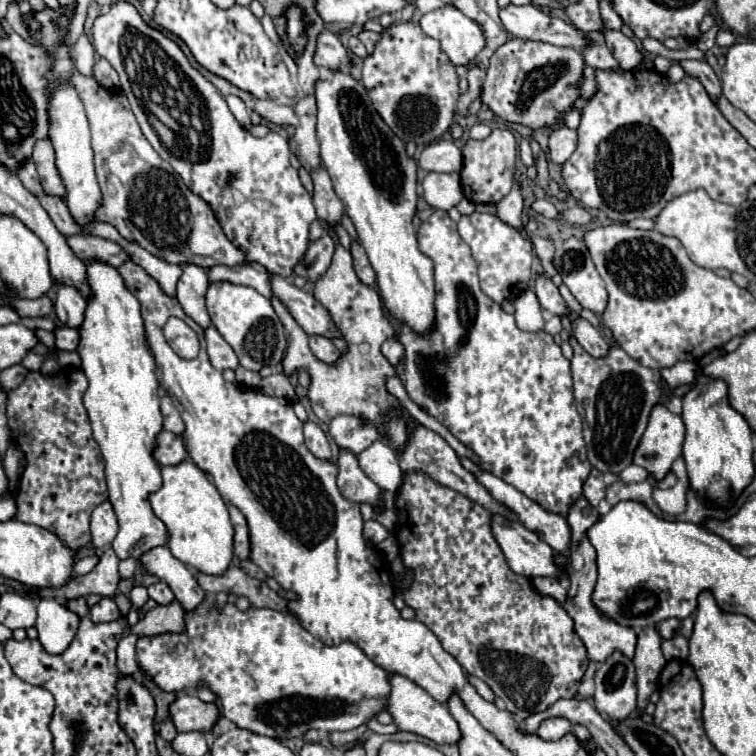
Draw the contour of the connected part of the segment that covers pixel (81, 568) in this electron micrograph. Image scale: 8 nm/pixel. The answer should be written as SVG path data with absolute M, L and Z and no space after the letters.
M97 555L83 557L81 561L75 563L75 573L77 573L77 575L85 575L85 573L89 573L89 571L95 567L95 563L99 563L99 557L97 557Z

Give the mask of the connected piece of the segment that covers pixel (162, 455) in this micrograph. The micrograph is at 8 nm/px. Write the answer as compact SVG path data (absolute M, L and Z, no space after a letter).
M161 431L157 439L155 459L159 465L179 465L187 459L187 451L183 445L183 439L179 435L171 435L171 431Z

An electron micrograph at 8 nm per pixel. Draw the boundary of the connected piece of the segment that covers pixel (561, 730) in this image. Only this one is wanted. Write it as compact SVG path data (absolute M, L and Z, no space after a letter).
M545 719L539 729L537 735L545 741L557 741L561 739L565 733L571 731L571 723L567 719Z

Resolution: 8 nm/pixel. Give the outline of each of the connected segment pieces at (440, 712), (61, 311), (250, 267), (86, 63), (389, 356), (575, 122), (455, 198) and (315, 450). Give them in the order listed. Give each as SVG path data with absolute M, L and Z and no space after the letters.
M393 673L391 685L393 685L393 689L391 689L391 697L387 703L387 711L393 715L393 723L401 731L417 733L417 735L421 735L437 745L459 745L459 741L461 741L459 725L443 703L437 703L427 691L423 691L419 685L415 685L413 681L409 681L403 675Z
M57 285L57 301L55 301L55 313L61 321L61 325L77 329L83 325L85 319L87 301L79 295L75 287Z
M244 263L234 267L225 265L213 267L211 273L209 273L209 279L211 281L229 281L229 283L237 283L237 285L247 285L247 287L253 287L255 291L259 291L267 299L273 297L271 275L267 273L267 269L253 265L253 263Z
M83 35L75 45L73 45L73 59L75 59L75 67L79 73L91 77L93 75L93 63L95 63L95 49L89 41L87 35Z
M393 335L389 337L383 345L381 345L381 353L383 357L393 365L393 367L399 367L399 363L405 359L405 347L399 343L399 339Z
M578 98L571 109L567 109L564 115L565 125L572 129L577 129L579 127L579 119L581 119L581 107L584 107L587 99Z
M427 173L421 185L423 197L433 209L449 211L463 199L459 173Z
M313 421L305 423L305 445L321 461L331 461L331 449L325 433Z

